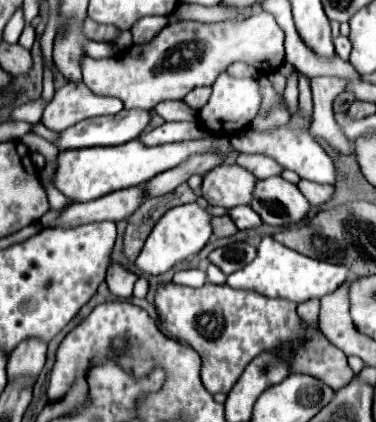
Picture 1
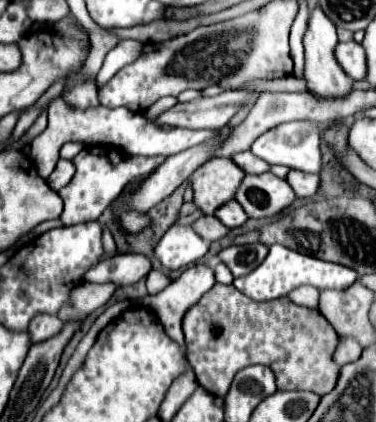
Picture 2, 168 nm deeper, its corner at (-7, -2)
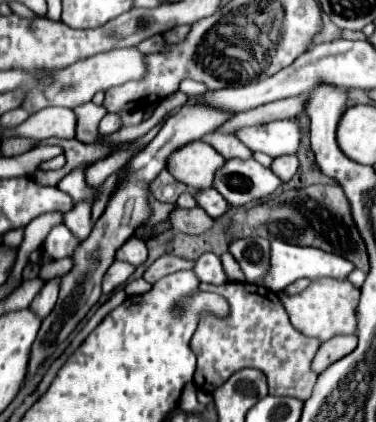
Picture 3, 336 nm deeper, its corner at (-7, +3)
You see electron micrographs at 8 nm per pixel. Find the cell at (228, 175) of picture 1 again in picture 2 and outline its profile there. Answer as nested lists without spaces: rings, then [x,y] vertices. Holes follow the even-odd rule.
[[[211,158],[195,170],[191,184],[195,190],[195,204],[205,214],[215,214],[217,208],[235,200],[235,194],[245,178],[245,172],[229,158]]]

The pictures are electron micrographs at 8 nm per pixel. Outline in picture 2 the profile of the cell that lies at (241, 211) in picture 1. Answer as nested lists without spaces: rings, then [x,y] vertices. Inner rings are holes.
[[[227,202],[227,206],[221,206],[221,208],[215,212],[215,216],[219,216],[219,220],[221,220],[225,226],[229,226],[229,228],[243,226],[243,224],[249,220],[249,216],[243,212],[243,208],[241,208],[239,202]]]

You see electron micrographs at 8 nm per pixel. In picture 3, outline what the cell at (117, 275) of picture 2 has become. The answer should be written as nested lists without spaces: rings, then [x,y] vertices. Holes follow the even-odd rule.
[[[135,235],[129,237],[125,241],[125,245],[117,251],[117,259],[119,261],[127,261],[127,263],[131,263],[135,267],[141,265],[147,259],[147,245],[145,245],[145,241],[135,237]]]

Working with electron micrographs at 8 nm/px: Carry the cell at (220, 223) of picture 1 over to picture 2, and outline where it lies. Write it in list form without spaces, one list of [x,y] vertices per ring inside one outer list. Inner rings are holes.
[[[203,216],[197,222],[193,222],[193,226],[195,226],[195,232],[209,242],[215,242],[229,234],[229,228],[223,222],[219,222],[219,218],[215,216]]]

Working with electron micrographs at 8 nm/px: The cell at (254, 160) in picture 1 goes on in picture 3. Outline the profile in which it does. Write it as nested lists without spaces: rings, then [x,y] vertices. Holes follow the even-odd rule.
[[[213,131],[213,133],[207,133],[203,137],[205,143],[209,143],[217,153],[221,153],[225,159],[231,159],[231,157],[239,157],[239,159],[249,159],[251,157],[251,149],[245,147],[243,143],[239,143],[239,139],[235,135],[225,135],[225,133],[219,133],[219,131]]]

